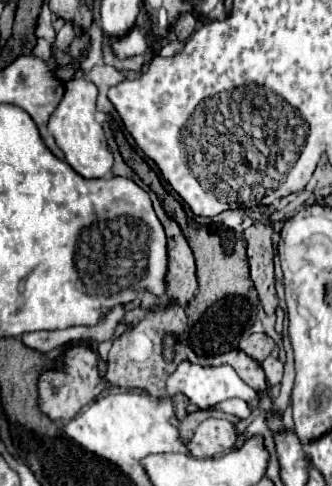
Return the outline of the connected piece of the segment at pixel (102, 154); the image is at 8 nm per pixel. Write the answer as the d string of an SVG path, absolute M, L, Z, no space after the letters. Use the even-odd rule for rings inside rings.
M85 78L69 80L65 82L65 94L55 108L55 112L49 118L49 132L57 140L59 148L65 154L65 162L71 164L75 172L79 172L83 178L103 178L111 172L113 166L113 154L109 150L109 144L103 136L103 128L95 118L95 98L97 98L97 86Z

